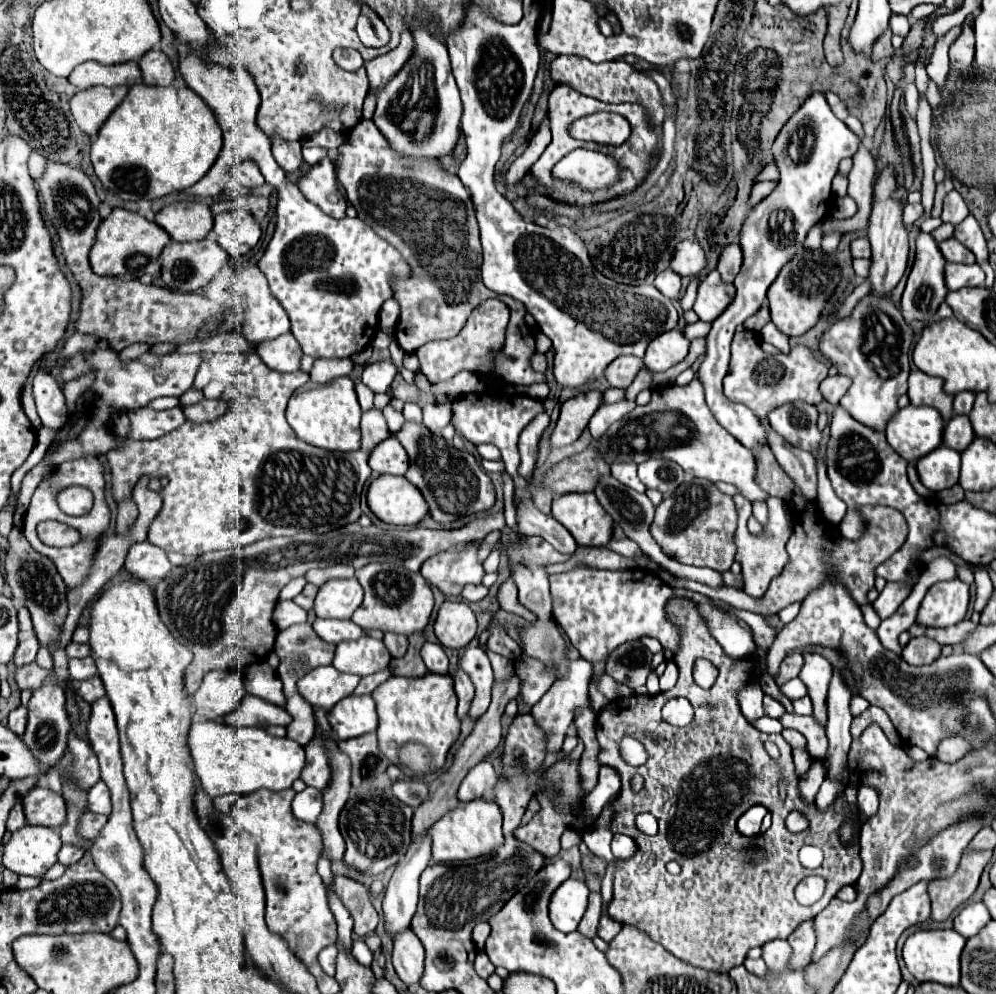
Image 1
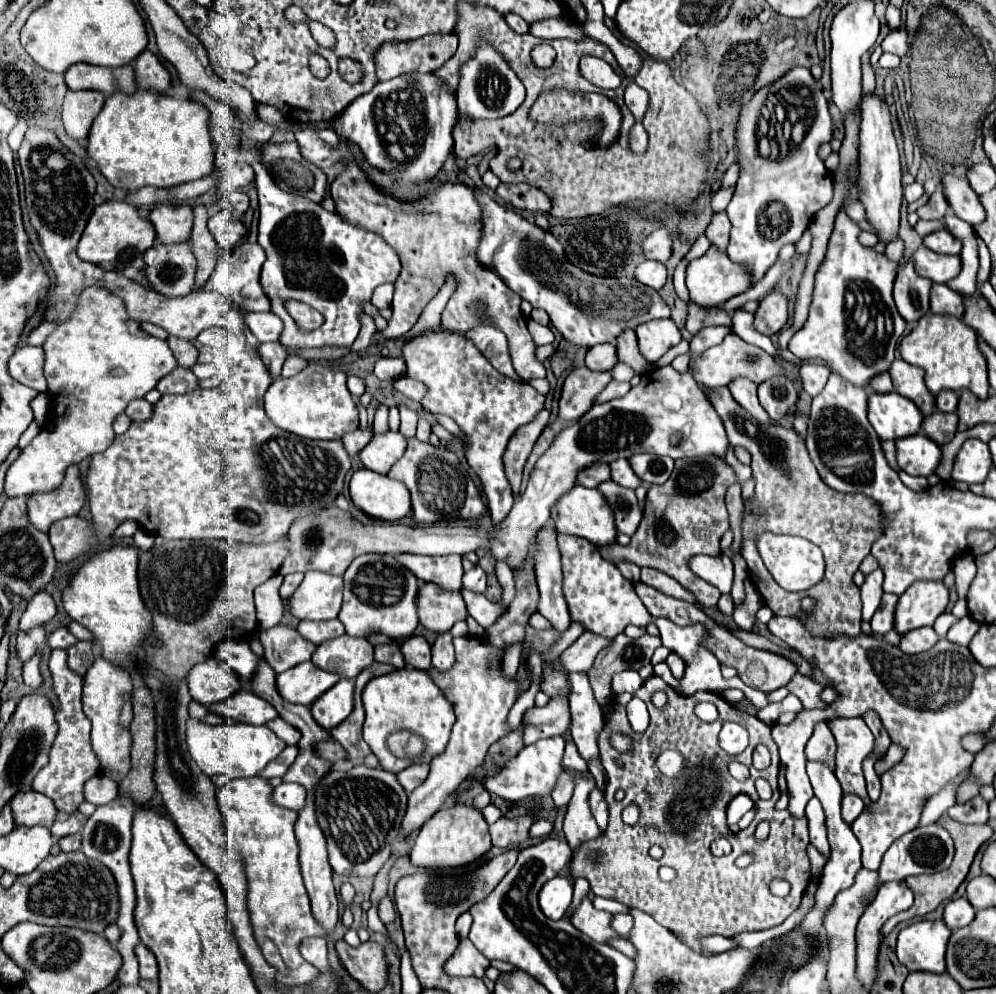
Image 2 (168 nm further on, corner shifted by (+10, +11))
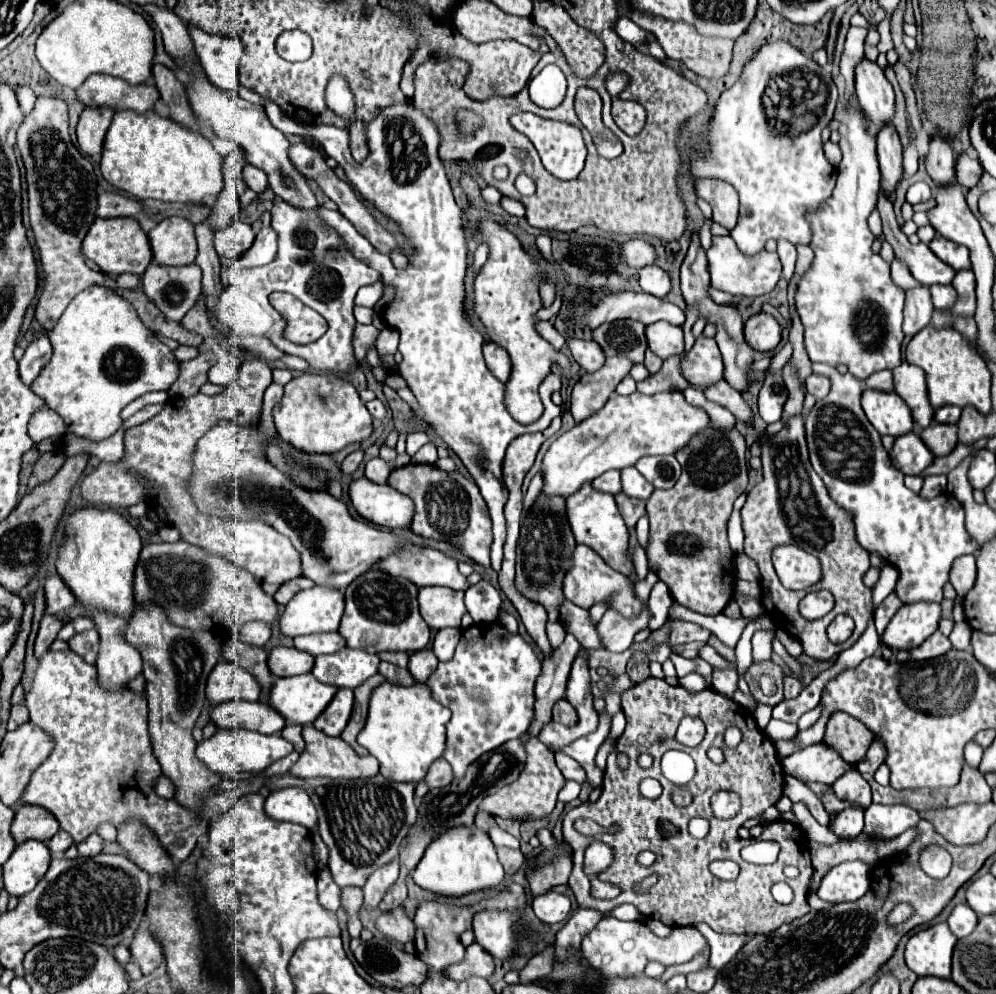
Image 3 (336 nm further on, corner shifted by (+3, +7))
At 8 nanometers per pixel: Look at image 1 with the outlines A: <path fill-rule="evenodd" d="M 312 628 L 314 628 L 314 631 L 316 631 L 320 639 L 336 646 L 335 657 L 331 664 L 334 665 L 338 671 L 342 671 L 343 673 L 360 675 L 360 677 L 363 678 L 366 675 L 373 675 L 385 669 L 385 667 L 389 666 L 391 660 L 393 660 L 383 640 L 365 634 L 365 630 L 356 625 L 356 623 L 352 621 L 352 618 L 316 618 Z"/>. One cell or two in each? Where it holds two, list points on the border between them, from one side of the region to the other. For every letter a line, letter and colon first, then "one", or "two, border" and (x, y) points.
A: two, border (364, 634), (353, 639), (341, 641), (337, 646)

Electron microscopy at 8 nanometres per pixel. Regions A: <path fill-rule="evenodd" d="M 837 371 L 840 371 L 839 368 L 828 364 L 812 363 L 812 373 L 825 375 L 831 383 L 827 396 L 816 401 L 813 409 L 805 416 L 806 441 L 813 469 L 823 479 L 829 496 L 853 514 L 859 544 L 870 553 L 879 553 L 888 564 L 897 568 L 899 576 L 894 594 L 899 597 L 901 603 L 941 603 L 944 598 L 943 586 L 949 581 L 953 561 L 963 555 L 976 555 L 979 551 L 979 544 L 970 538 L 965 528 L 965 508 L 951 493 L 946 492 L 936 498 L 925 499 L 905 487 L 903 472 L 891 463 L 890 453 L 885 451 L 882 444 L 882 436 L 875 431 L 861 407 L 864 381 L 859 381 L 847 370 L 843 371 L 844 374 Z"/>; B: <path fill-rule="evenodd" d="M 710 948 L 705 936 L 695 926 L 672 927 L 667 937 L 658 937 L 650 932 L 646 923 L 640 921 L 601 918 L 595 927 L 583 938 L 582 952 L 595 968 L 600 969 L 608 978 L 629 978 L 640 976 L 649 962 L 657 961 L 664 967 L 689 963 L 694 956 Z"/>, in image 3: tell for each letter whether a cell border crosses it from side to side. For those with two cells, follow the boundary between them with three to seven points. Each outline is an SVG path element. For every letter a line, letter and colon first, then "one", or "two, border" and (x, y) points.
A: one
B: one

